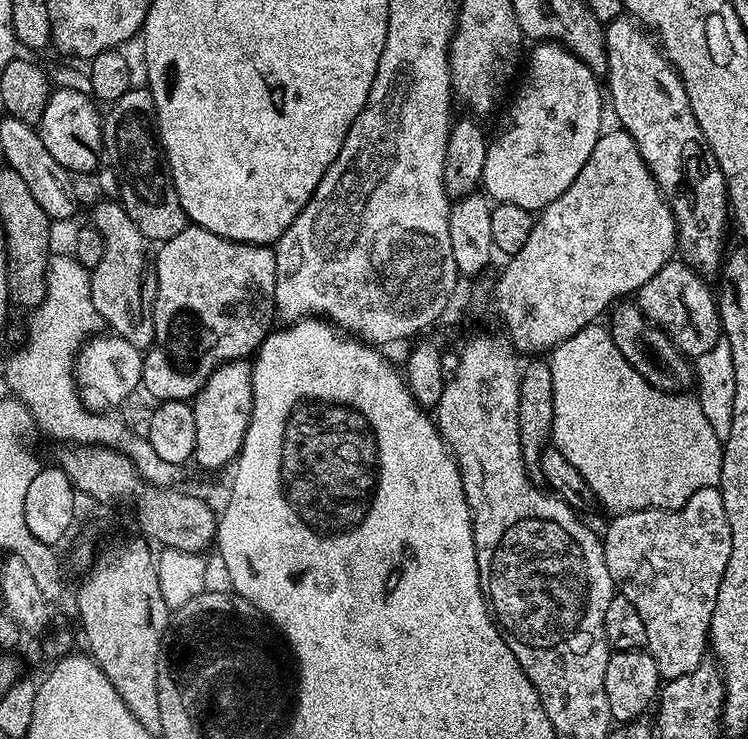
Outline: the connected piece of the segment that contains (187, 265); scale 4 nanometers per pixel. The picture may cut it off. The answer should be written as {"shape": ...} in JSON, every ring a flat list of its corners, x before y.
{"shape":[[189,226,182,234,174,234,174,238,163,241,156,252,156,301,154,302,154,342,143,353,144,378,143,391,156,396,157,401,187,400,191,401,202,390,202,386,214,374,219,364,229,364,232,360,243,360,251,357,259,349,260,344,268,336,273,327,272,320,276,316,276,303,272,297,276,281,276,253,267,244,243,244,230,238,222,238,218,234,210,234,210,230]]}

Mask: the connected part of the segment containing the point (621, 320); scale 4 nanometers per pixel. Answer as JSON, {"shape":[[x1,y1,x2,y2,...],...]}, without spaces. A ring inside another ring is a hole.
{"shape":[[617,303,611,309,611,316,610,331,614,346,622,350,626,362,630,362,630,366,634,366,634,370,638,370,638,374,642,374,646,382,663,392,684,392,693,387,694,368,689,357,674,346,674,342,662,329,647,320,635,303]]}

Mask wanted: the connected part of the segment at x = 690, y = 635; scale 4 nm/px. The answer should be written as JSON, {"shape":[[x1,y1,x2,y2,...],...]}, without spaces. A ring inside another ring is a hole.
{"shape":[[719,487,703,488,681,508,643,508,621,512,611,519,608,529,602,532,602,543,615,591,638,610,646,625,646,651,654,658,660,677,665,681,682,678,682,674,690,674,705,663,710,648,710,618,714,614,714,602,718,602,718,586,722,586,722,574,726,574,726,562,730,562,732,549,726,502,722,502]]}

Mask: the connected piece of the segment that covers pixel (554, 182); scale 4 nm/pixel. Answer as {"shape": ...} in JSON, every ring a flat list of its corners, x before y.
{"shape":[[540,42,535,45,536,48,532,53,527,53,526,64,528,60,528,73,524,76,524,81,520,84,520,89,516,92,516,97,512,100,512,105,508,108,508,113,500,120,500,129,496,132,496,137,491,137,488,145,488,153,486,154,486,166,484,167,484,179,482,188,485,193,493,201,501,204,513,204,514,206,522,206,522,210,536,214,540,209,545,208,550,202,554,202,562,194,566,194,566,190,570,186,570,182,574,182,574,178,578,178,578,170,582,170,582,166,586,166,586,162,590,158,590,154,594,150,594,146,600,140,602,135,602,127,600,128,600,111,606,108,606,100,602,95,602,84,596,75,580,61,575,54,566,51,560,44,551,42]]}

